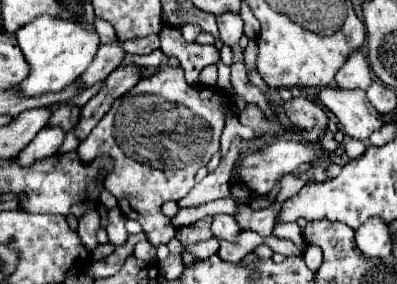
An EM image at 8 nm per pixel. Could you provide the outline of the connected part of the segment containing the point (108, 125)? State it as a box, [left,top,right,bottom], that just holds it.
[78,61,226,247]

